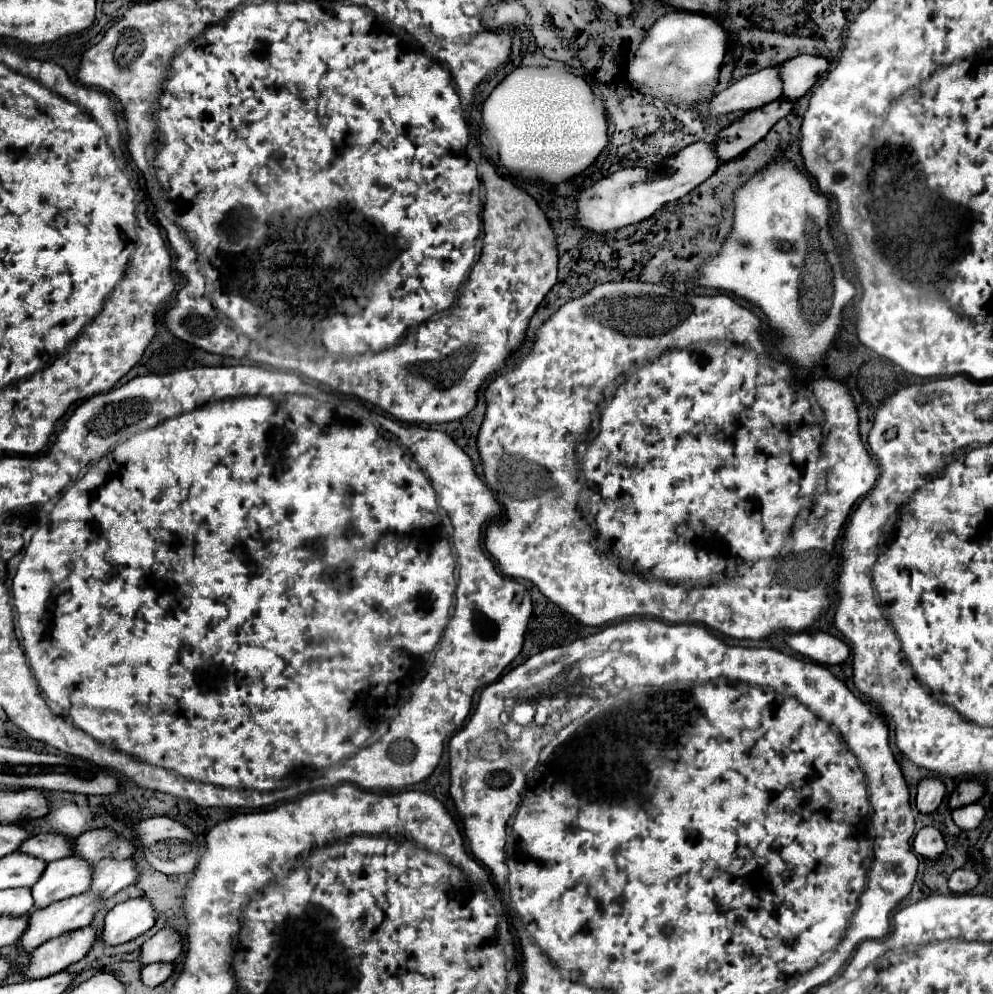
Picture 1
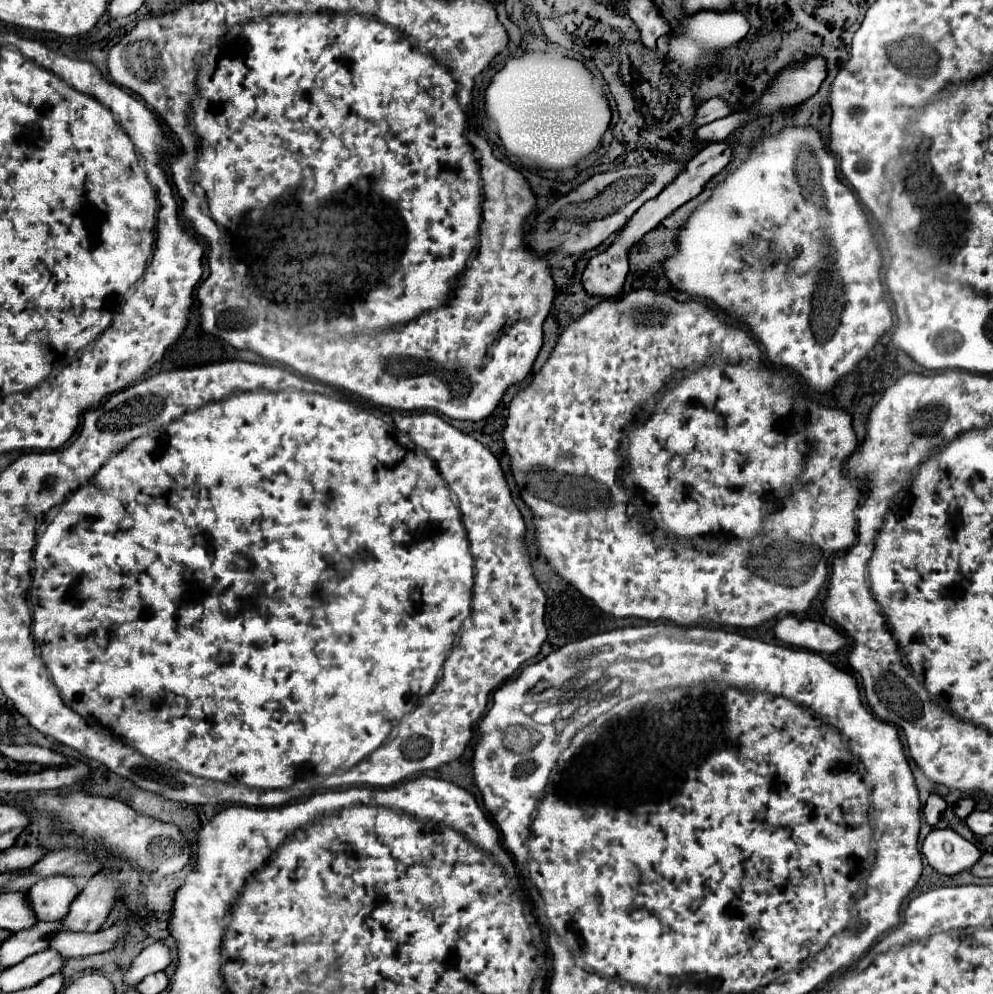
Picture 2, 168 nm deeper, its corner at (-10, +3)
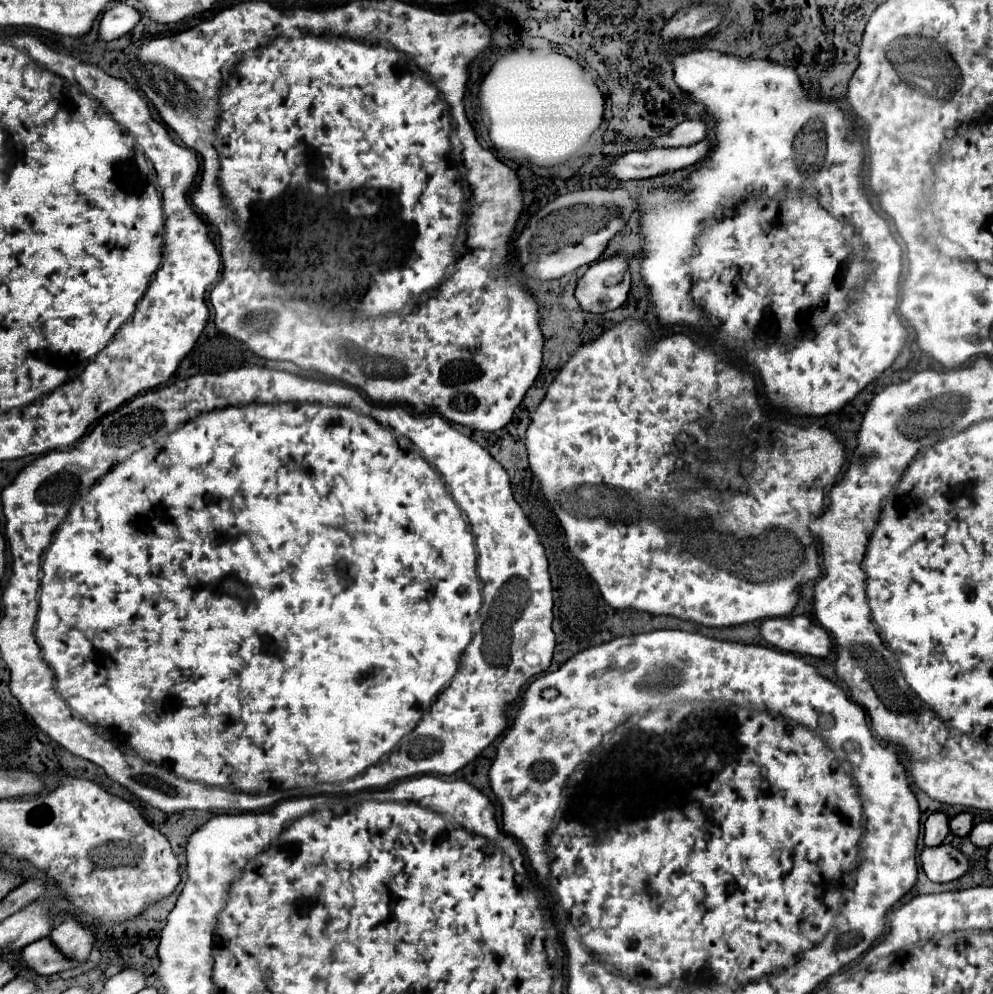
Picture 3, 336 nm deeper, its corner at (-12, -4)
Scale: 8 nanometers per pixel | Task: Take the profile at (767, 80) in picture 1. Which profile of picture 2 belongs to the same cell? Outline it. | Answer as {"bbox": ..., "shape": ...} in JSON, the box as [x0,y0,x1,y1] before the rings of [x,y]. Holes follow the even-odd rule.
{"bbox":[694,97,732,127],"shape":[[[714,97],[714,99],[708,99],[706,103],[702,103],[698,107],[694,123],[700,127],[700,125],[712,123],[716,119],[722,119],[722,117],[726,117],[730,113],[732,113],[732,103],[726,101],[726,99],[722,99],[722,97]]]}

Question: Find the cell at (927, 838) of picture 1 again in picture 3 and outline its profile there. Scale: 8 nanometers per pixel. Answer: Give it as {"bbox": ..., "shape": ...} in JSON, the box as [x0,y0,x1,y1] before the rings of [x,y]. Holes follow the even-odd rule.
{"bbox":[920,846,968,882],"shape":[[[954,846],[924,848],[920,854],[922,868],[932,882],[950,882],[960,878],[968,870],[968,858]]]}

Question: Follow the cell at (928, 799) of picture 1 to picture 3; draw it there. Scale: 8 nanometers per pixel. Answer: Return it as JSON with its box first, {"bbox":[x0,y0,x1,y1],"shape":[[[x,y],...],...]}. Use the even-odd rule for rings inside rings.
{"bbox":[924,812,950,846],"shape":[[[934,812],[928,816],[926,824],[924,824],[924,842],[926,846],[940,846],[944,842],[944,838],[948,836],[950,828],[948,828],[948,818],[944,812]]]}

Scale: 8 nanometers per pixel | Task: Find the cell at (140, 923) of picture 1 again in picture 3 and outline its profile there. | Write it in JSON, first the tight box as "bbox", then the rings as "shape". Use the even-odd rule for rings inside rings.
{"bbox":[20,938,72,976],"shape":[[[40,938],[28,944],[20,952],[20,962],[24,962],[26,968],[30,968],[40,976],[50,976],[50,974],[68,970],[72,966],[72,962],[66,960],[66,956],[60,956],[56,946],[50,944],[48,938]]]}

